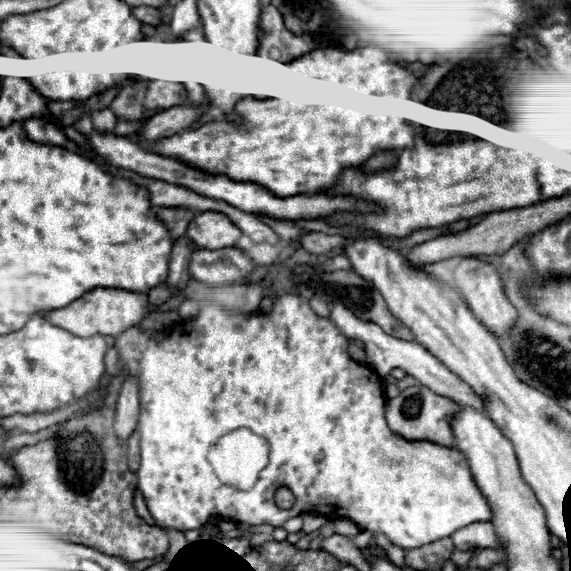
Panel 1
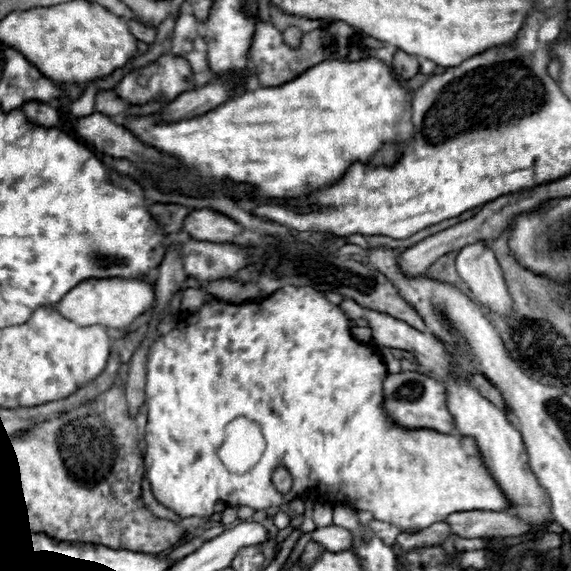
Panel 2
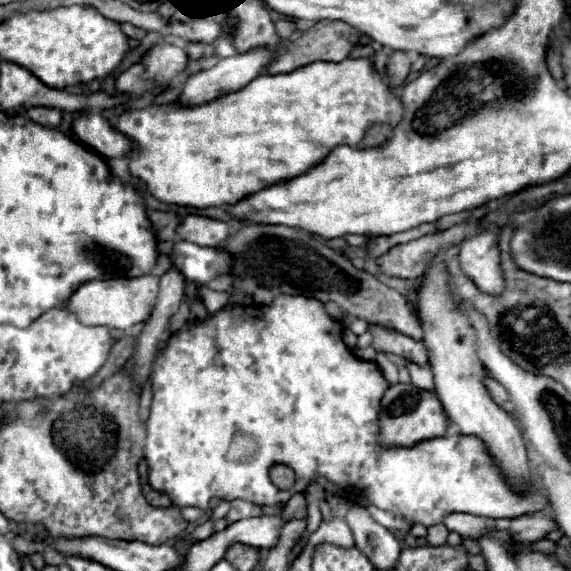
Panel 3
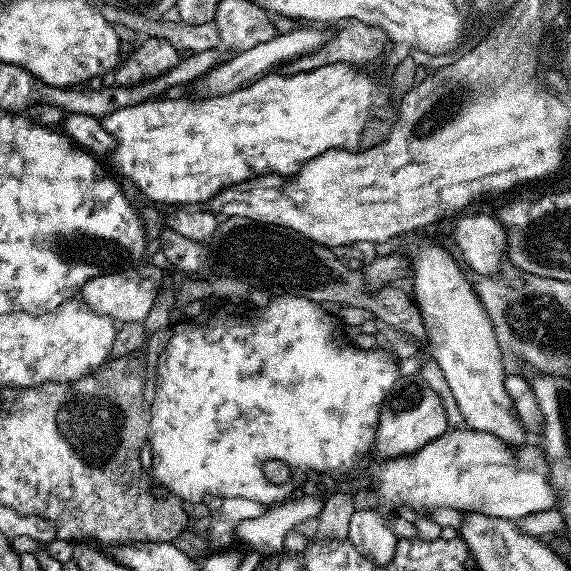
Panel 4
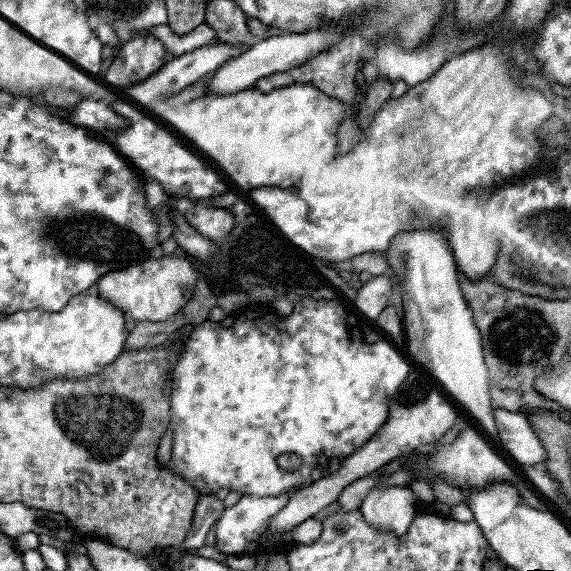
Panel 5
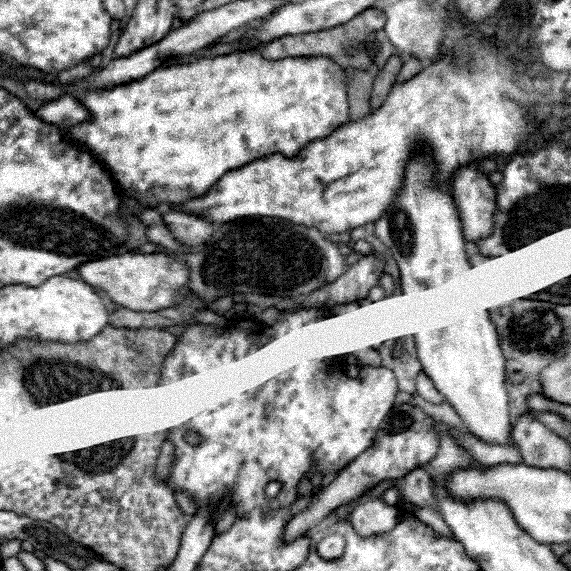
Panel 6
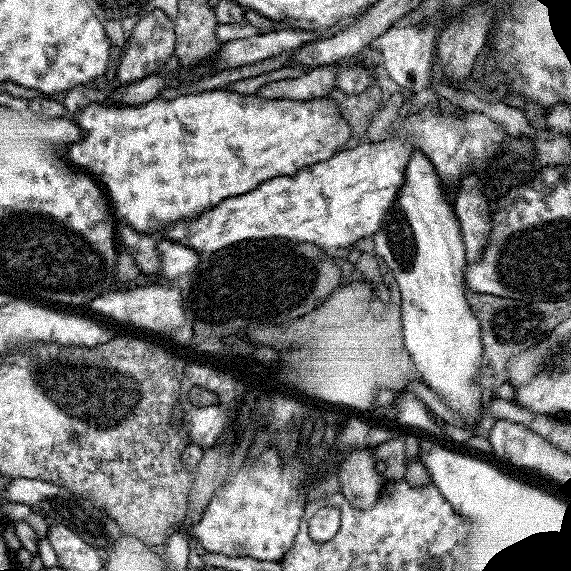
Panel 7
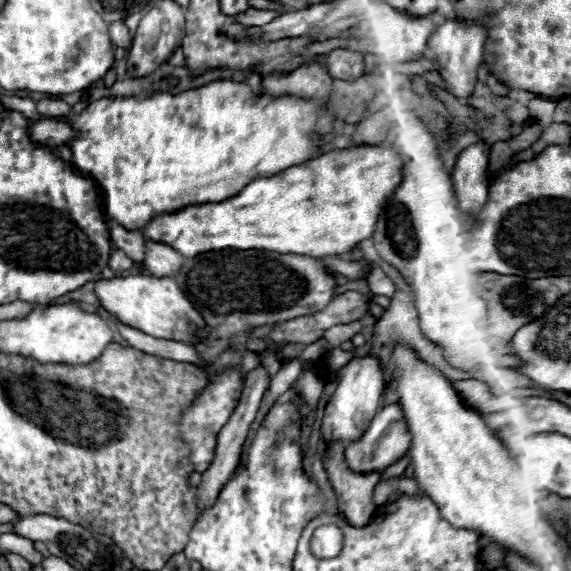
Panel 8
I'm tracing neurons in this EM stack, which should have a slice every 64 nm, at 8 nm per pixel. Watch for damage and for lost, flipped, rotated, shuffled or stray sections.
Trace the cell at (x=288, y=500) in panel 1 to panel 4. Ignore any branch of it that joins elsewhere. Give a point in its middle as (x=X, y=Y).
(x=273, y=470)

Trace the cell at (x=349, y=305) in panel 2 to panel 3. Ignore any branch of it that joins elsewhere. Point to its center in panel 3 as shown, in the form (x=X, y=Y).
(x=388, y=342)

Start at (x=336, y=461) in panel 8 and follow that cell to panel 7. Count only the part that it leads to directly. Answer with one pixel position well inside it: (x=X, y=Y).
(x=358, y=476)

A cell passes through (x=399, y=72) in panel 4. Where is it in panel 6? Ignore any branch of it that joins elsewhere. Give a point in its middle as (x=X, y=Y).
(x=385, y=81)

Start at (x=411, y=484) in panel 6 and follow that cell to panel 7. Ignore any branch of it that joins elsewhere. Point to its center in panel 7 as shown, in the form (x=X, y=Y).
(x=411, y=452)

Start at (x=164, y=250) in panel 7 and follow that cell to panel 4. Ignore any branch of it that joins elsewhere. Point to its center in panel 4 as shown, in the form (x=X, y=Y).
(x=196, y=226)

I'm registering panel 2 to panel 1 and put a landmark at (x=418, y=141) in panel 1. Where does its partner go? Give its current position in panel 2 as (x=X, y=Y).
(x=423, y=140)

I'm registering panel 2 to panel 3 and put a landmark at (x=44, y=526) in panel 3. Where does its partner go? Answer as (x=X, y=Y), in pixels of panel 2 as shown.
(x=46, y=537)

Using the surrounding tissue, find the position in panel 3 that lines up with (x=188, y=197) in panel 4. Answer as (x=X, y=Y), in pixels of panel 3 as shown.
(x=193, y=204)

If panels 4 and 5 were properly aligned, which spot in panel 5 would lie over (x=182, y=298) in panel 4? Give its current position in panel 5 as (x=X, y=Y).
(x=203, y=296)

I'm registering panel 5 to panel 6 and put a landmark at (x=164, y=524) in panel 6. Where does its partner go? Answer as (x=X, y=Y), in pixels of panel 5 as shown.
(x=176, y=498)

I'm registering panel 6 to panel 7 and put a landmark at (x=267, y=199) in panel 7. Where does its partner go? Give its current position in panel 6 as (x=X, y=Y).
(x=266, y=177)

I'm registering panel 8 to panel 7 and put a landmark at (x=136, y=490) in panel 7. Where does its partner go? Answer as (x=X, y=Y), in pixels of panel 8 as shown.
(x=133, y=518)

